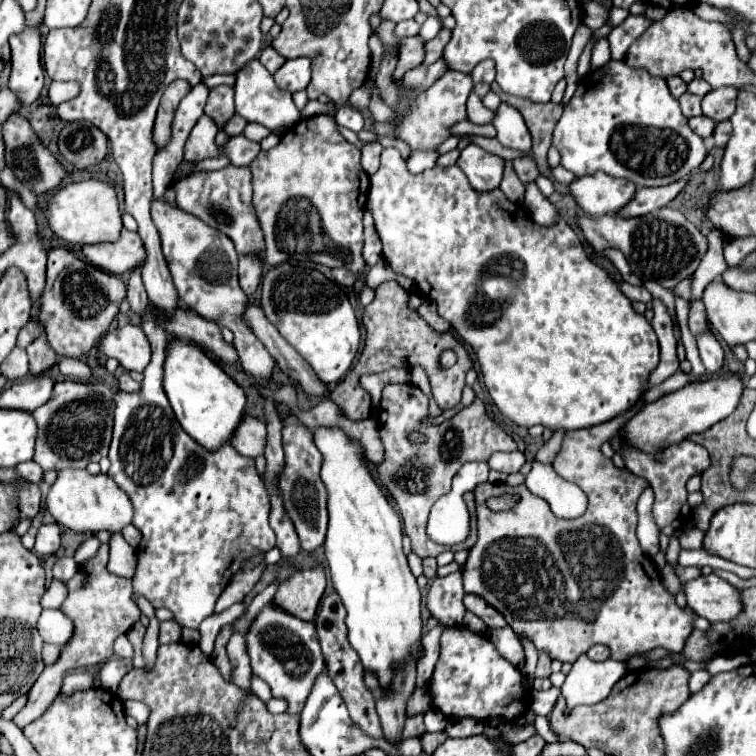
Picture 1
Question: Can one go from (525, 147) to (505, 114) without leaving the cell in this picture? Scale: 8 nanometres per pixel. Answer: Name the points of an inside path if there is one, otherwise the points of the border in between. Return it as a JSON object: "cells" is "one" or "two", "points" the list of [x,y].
{"cells":"one","points":[[521,145]]}

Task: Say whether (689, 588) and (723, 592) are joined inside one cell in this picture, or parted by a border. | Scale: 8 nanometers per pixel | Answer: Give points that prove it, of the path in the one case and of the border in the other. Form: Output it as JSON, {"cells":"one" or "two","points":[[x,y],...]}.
{"cells":"one","points":[[706,595]]}

